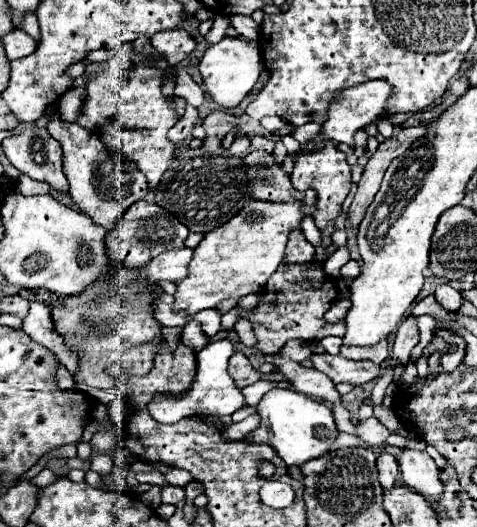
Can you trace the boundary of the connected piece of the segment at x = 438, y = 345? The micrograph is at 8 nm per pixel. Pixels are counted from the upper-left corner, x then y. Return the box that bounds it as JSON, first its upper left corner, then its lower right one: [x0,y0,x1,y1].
[424,336,454,356]

